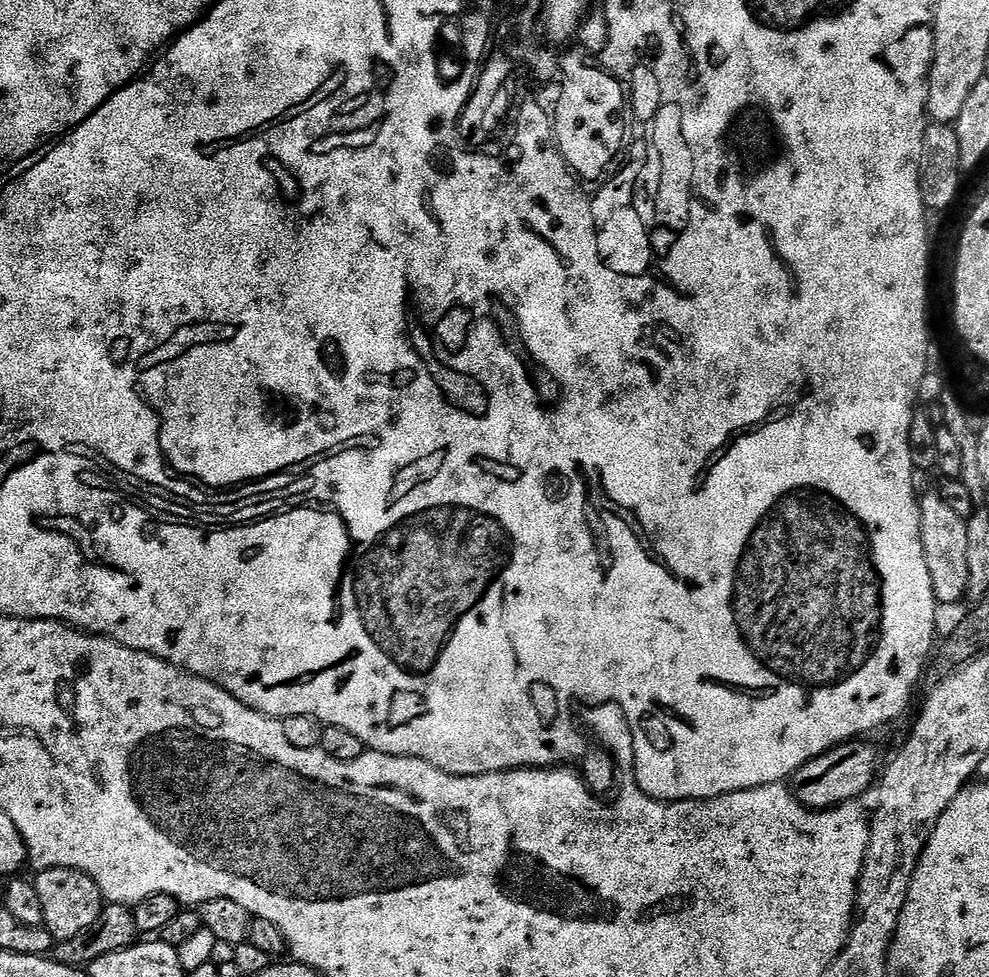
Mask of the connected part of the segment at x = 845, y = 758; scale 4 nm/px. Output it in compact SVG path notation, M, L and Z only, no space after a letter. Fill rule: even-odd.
M864 738L848 740L844 744L839 744L838 747L832 748L826 754L814 758L810 762L806 762L806 766L799 768L799 770L790 777L790 787L798 798L798 802L802 802L806 808L819 810L822 808L835 808L837 804L844 804L848 800L859 801L861 799L860 795L862 795L871 784L873 787L874 781L878 776L878 768L876 772L876 748L872 744L867 744L868 742L869 741Z

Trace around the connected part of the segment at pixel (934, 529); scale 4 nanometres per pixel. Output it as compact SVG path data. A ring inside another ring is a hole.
M936 490L919 497L920 537L926 566L930 570L930 582L941 605L956 604L965 599L967 590L967 526L965 519L954 514L954 510L942 500Z

